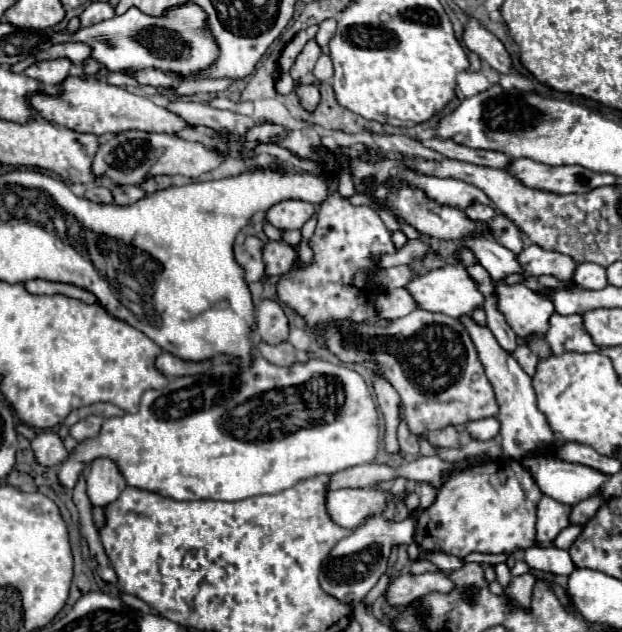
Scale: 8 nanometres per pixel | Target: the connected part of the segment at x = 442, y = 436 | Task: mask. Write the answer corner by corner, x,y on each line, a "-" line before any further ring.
454,425
447,426
442,429
428,431
425,436
433,444
447,448
459,448
458,434
454,431

